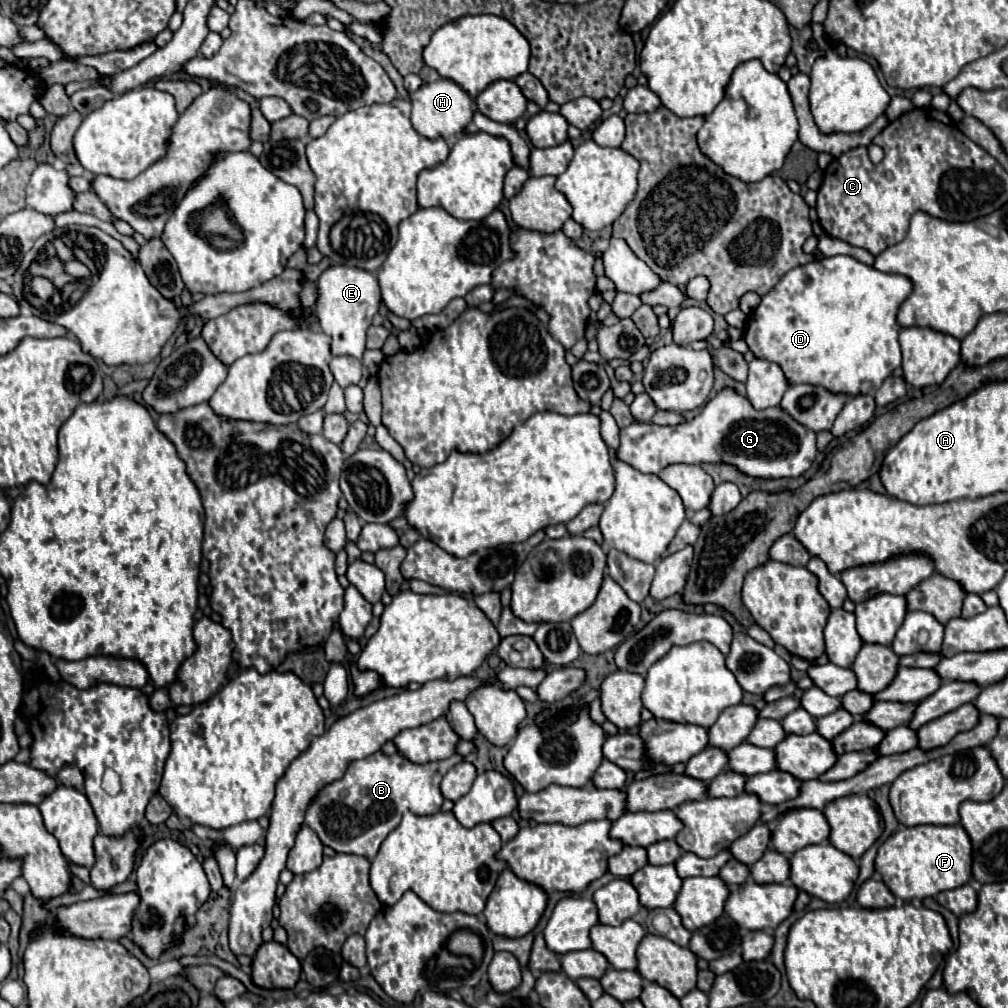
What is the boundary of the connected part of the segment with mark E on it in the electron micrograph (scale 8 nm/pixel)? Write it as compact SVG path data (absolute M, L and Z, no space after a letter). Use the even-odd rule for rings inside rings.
M332 264L326 268L318 280L318 302L316 302L316 316L320 318L320 328L332 338L332 354L334 356L354 356L362 358L366 330L372 324L372 316L380 310L380 286L376 274L356 268L356 266L342 266Z

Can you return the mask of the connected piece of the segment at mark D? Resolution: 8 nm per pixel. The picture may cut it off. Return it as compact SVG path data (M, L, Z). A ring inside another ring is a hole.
M832 256L832 258L814 260L814 262L808 262L804 266L798 266L798 268L792 268L790 272L786 272L782 276L782 280L766 296L762 296L760 306L754 310L754 314L748 320L748 326L746 326L746 332L744 332L744 340L750 346L750 350L754 352L754 356L766 358L770 362L780 364L780 368L784 370L784 374L786 374L786 378L788 378L790 384L824 386L824 388L828 388L834 394L854 394L854 396L858 396L858 394L870 394L870 392L878 390L878 386L882 386L882 382L892 374L894 368L900 366L900 344L898 344L900 326L896 322L896 314L898 314L900 304L910 294L912 294L912 282L910 282L910 278L900 276L900 274L880 272L874 266L866 266L866 264L858 262L858 260L854 260L852 256Z

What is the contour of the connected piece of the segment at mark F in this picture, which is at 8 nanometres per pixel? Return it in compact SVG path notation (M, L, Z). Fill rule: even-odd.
M960 824L954 826L912 826L894 832L884 840L876 854L876 872L896 898L928 898L944 890L964 886L972 878L972 846L966 830Z

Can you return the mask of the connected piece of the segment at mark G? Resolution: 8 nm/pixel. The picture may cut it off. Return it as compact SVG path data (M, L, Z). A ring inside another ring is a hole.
M724 388L720 390L706 406L704 410L690 422L678 424L678 426L656 426L656 424L636 424L636 426L626 426L620 430L620 448L618 448L618 458L632 468L646 472L646 474L658 474L662 468L684 462L684 464L730 464L742 470L742 474L752 476L752 478L798 478L804 474L816 456L816 432L806 430L800 422L790 418L786 410L780 406L766 408L766 410L754 410L750 406L750 400L736 392L734 388Z

